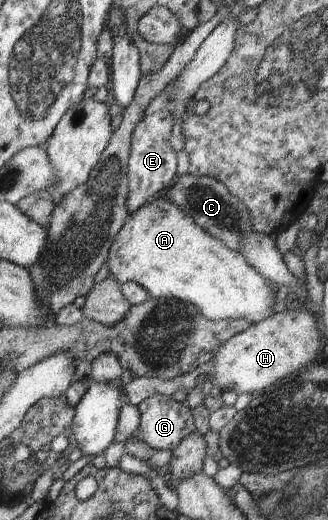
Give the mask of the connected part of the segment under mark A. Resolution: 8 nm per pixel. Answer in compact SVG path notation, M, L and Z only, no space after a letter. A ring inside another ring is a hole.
M163 198L153 199L128 215L123 227L112 238L107 264L110 277L117 283L134 281L144 287L151 298L177 299L191 303L201 311L201 315L205 315L205 319L211 321L245 319L250 324L259 323L273 315L276 299L283 296L276 294L273 291L274 285L264 275L259 275L239 252L203 231L175 203Z

